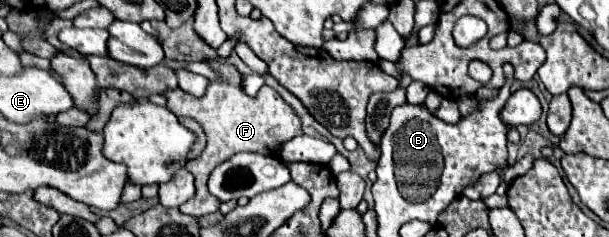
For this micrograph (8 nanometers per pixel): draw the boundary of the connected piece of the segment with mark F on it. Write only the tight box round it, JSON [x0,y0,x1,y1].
[166,60,302,216]

